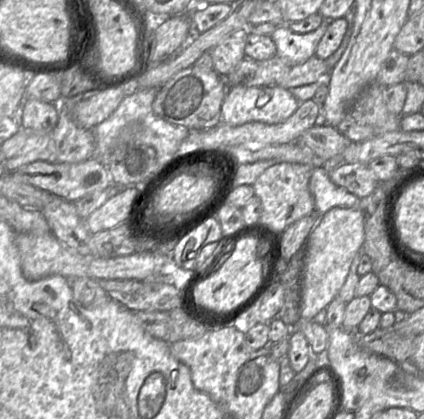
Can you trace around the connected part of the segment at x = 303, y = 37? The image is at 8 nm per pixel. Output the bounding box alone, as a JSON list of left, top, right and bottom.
[271,19,329,67]

